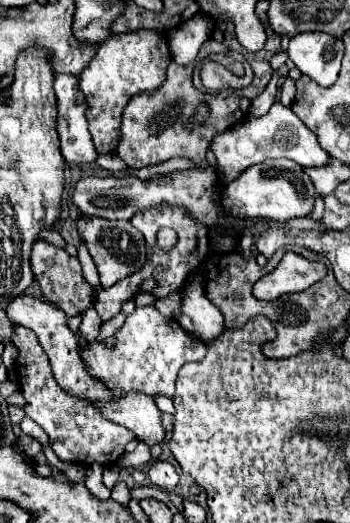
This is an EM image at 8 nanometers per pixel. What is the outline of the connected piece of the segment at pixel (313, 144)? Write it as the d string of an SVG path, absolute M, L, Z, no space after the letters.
M274 104L268 114L254 118L248 116L240 122L240 126L232 126L226 132L218 134L212 140L212 150L218 158L218 170L224 172L224 180L234 180L242 170L246 170L252 164L260 164L266 158L290 158L300 166L322 166L332 160L318 144L316 136L306 128L306 124L286 106Z

